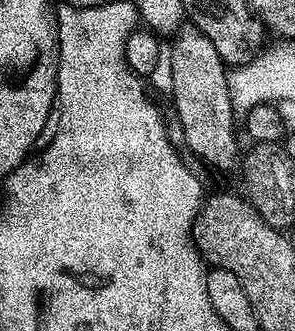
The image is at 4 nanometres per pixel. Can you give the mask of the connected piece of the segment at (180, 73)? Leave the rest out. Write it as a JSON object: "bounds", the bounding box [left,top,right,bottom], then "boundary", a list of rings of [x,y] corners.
{"bounds":[168,23,238,168],"boundary":[[[181,23],[171,40],[172,57],[168,60],[168,76],[172,79],[172,104],[176,107],[176,116],[180,119],[181,126],[184,127],[184,140],[198,157],[216,168],[228,168],[238,160],[236,132],[232,129],[232,92],[228,89],[229,69],[218,50],[214,50],[214,42],[210,42],[210,38],[206,38],[206,34],[202,34],[202,30],[198,30],[195,24]]]}

